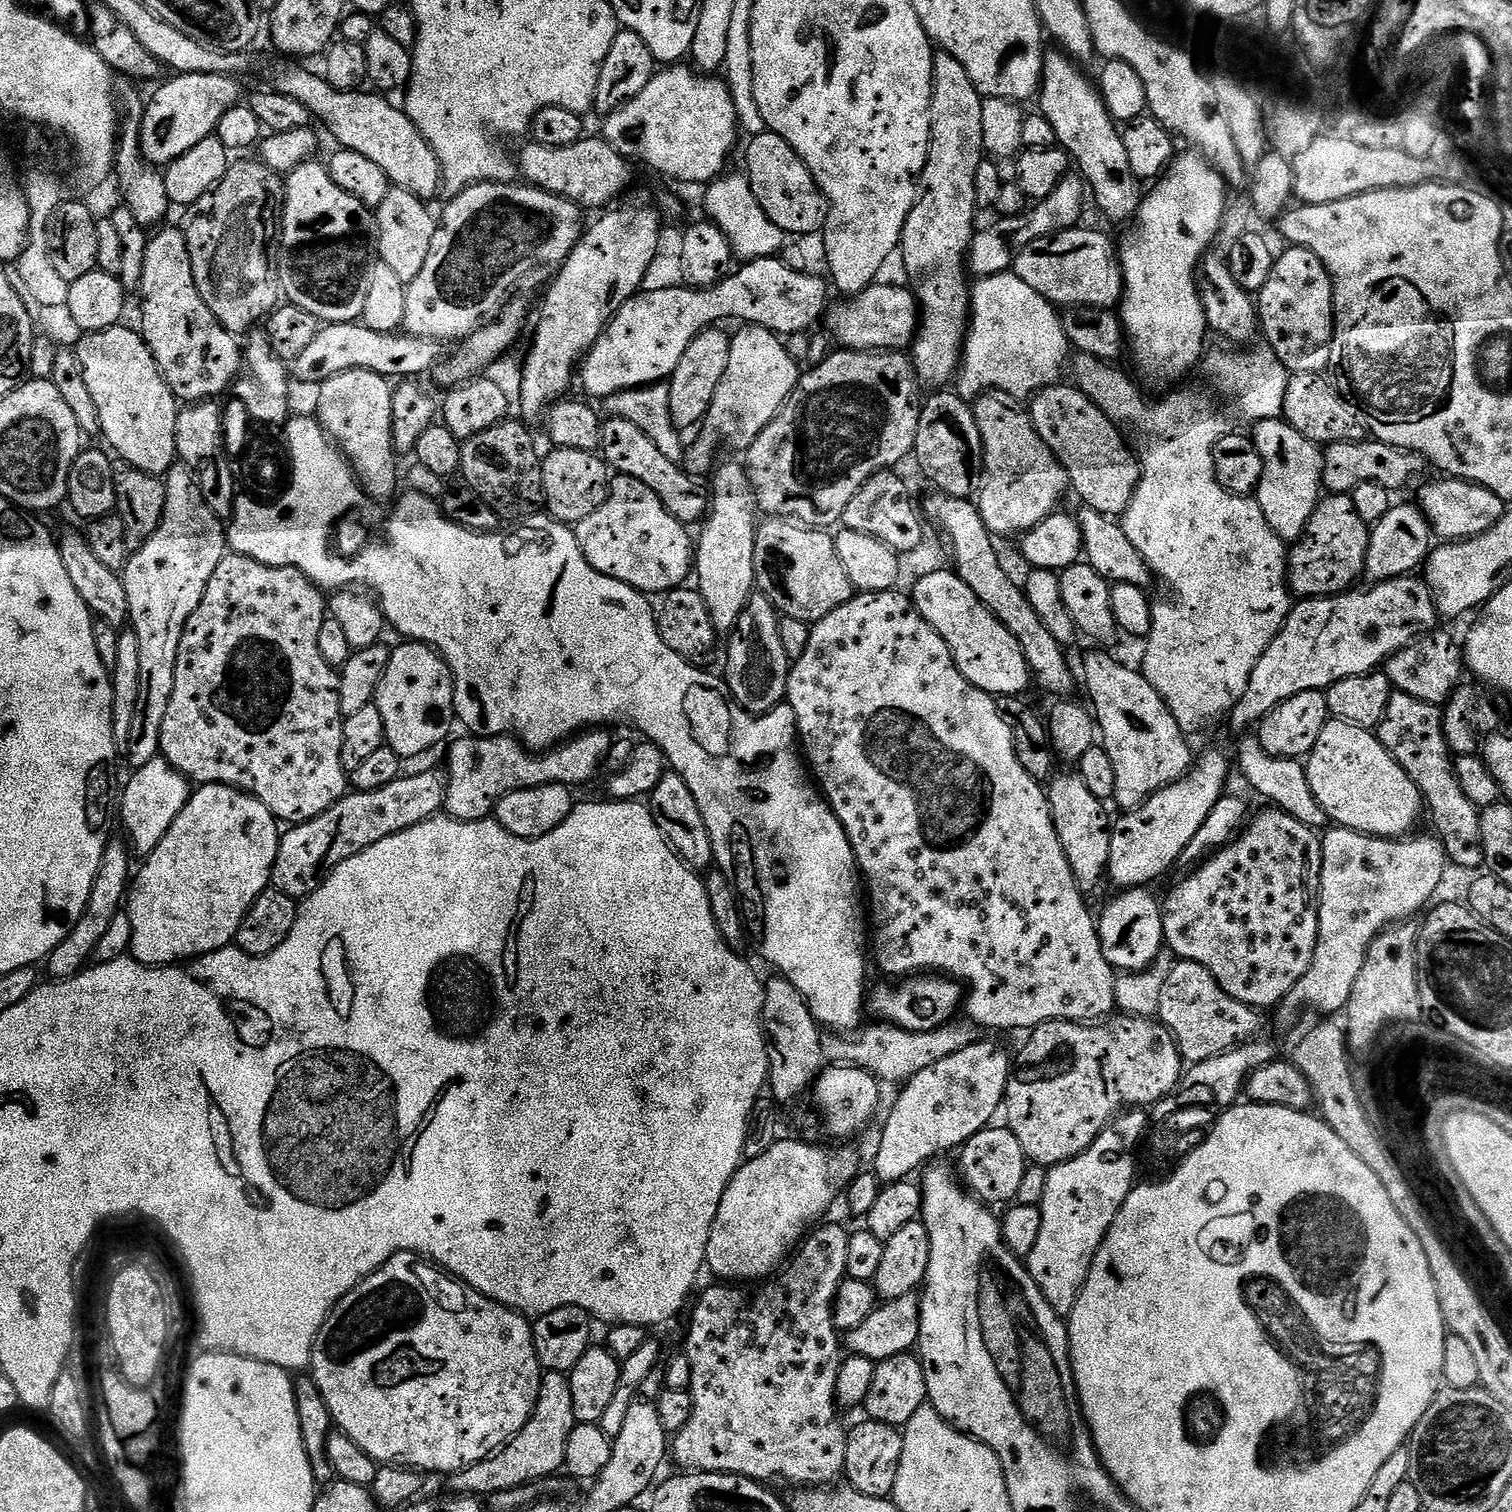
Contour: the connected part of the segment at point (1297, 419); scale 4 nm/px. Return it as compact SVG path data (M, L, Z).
M1315 372L1289 375L1286 388L1283 419L1288 421L1302 438L1310 438L1310 442L1321 446L1338 442L1354 442L1365 439L1366 425L1360 412L1346 397L1341 396L1337 385L1327 375Z

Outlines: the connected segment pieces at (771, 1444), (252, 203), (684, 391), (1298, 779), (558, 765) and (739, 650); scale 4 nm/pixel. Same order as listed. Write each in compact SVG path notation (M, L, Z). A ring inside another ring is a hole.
M823 1224L813 1227L805 1235L794 1255L787 1261L786 1267L777 1271L767 1282L760 1282L755 1286L729 1286L724 1282L716 1282L713 1283L713 1288L708 1288L701 1294L700 1301L692 1312L692 1321L688 1324L688 1341L683 1348L690 1358L692 1371L692 1413L690 1422L686 1422L686 1426L682 1426L682 1430L675 1433L670 1444L671 1459L676 1459L684 1467L681 1469L694 1472L726 1472L730 1476L747 1476L750 1480L761 1482L768 1482L771 1476L777 1476L780 1480L789 1480L796 1484L792 1486L828 1486L844 1476L848 1432L840 1425L840 1416L836 1413L836 1383L842 1363L842 1336L836 1330L836 1295L838 1286L848 1274L846 1253L850 1247L850 1232L840 1224Z
M240 158L240 160L229 167L228 173L222 178L222 182L218 182L218 186L214 186L214 190L210 190L206 194L202 194L202 198L198 198L198 202L187 205L183 209L184 224L182 223L182 231L186 238L186 246L190 250L190 262L194 266L194 282L198 286L198 294L202 294L202 302L206 302L206 306L210 306L210 314L214 314L214 318L218 318L218 322L224 327L227 332L233 336L240 338L245 334L253 331L259 322L267 321L268 317L276 311L282 300L282 289L278 279L277 269L274 267L274 260L268 257L268 243L273 243L274 237L278 232L278 213L282 208L284 198L285 181L282 179L281 173L270 170L264 164L261 164L259 159L244 160L248 158Z
M713 326L698 333L686 346L686 354L682 354L682 362L672 371L667 381L670 394L670 418L677 428L687 430L703 425L710 406L714 402L714 394L718 390L718 382L722 382L722 374L726 374L726 366L730 362L730 346L732 336L723 332L723 327Z
M1259 739L1244 740L1240 744L1240 772L1244 780L1260 796L1269 800L1269 805L1279 811L1298 818L1308 828L1320 830L1329 823L1326 810L1318 806L1318 798L1314 798L1314 790L1310 790L1310 782L1305 765L1300 760L1287 760L1266 754ZM1324 824L1324 825L1323 825ZM1321 827L1321 828L1320 828Z
M584 730L579 734L559 743L554 748L549 748L539 754L533 754L529 749L525 748L523 744L514 736L474 736L471 734L465 735L465 740L451 741L452 749L448 752L448 768L446 767L446 779L448 782L448 789L446 790L446 798L444 799L443 811L447 815L451 816L453 820L486 820L489 819L495 813L496 803L500 801L502 797L511 792L517 792L518 790L526 790L527 788L537 788L538 786L546 786L547 784L567 784L569 788L576 790L579 789L579 784L588 784L596 775L600 772L600 767L605 767L608 752L612 748L614 743L614 736L611 736L611 731L608 730Z
M762 595L748 599L746 610L736 623L736 629L727 637L728 665L722 675L728 681L731 699L753 714L763 714L785 703L788 695L790 661L782 650L782 638L778 635L780 616L776 607Z

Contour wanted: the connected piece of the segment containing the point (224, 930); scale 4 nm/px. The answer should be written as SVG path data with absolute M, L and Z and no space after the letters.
M228 784L197 787L182 814L174 818L174 826L166 830L166 838L158 842L141 868L139 865L126 893L126 911L132 927L132 959L140 964L176 966L229 947L252 903L271 885L281 835L276 817L255 796Z

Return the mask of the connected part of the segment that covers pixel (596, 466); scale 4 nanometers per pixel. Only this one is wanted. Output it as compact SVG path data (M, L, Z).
M553 447L551 451L542 460L543 507L547 515L558 523L575 526L582 522L582 518L590 518L590 514L594 514L594 510L598 510L602 502L606 502L610 469L595 452L557 447Z

